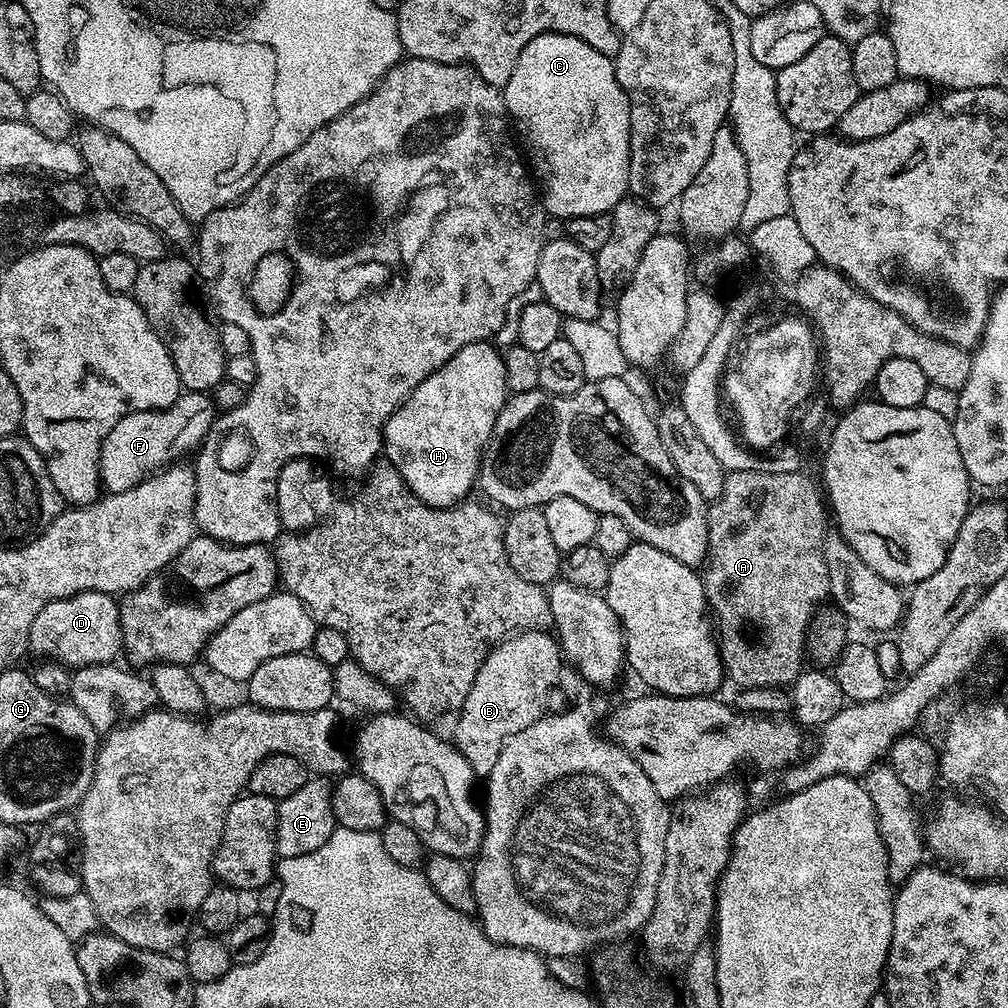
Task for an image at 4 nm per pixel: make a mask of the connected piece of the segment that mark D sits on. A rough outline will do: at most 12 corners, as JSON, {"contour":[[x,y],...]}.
{"contour":[[79,592],[38,610],[28,647],[69,669],[121,655],[120,606]]}

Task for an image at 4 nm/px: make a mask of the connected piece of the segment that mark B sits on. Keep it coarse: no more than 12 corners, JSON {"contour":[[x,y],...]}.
{"contour":[[548,630],[489,652],[455,717],[476,777],[549,711],[560,676]]}

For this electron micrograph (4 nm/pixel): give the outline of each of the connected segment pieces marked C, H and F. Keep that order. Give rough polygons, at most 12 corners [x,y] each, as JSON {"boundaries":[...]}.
{"boundaries":[[[547,32],[504,106],[548,216],[629,195],[613,57]],[[494,345],[462,346],[384,423],[418,499],[461,503],[510,395]],[[185,391],[132,412],[100,444],[105,493],[199,449],[218,409]]]}

